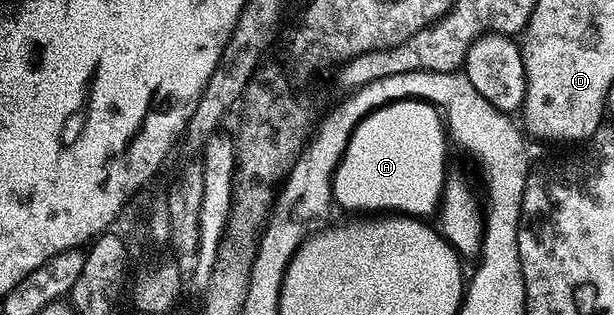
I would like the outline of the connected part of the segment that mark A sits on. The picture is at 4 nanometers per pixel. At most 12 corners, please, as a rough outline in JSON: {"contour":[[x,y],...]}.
{"contour":[[393,101],[357,124],[333,174],[349,210],[434,213],[440,111]]}

